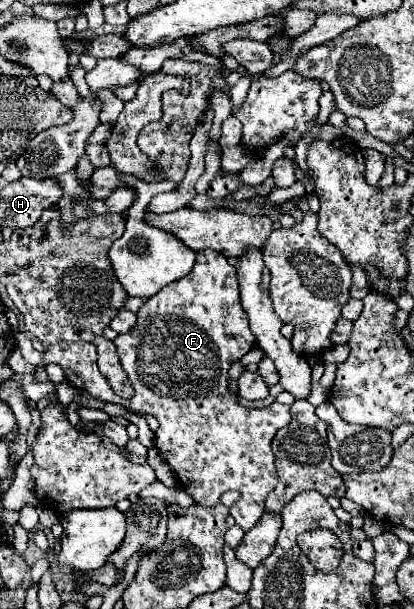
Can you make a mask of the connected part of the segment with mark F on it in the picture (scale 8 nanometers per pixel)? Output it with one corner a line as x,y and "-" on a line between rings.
202,249
202,251
198,251
198,253
196,253
194,269
192,269
186,277
182,277
182,279
178,279
178,281
166,285
162,291
158,291
156,295
152,295
152,297
146,301
146,305
138,311
138,321
136,321
136,325
132,327
132,331
128,331
128,333
124,333
124,335
118,335
116,347
118,347
118,357
120,357
120,361
122,361
122,367
124,367
124,371
128,373
128,379
130,379
130,383
132,383
132,387
134,387
134,391
136,391
136,393
134,393
134,399
128,399
128,401
116,397
116,395
112,393
108,381
104,381
104,377
100,375
97,365
97,348
96,345
92,345
92,343
86,343
86,341
76,341
76,343
64,341
64,343
58,343
58,345
50,345
50,347
42,353
42,361
44,361
46,365
48,365
48,363
60,365
60,367
64,369
64,373
66,373
66,381
68,381
70,385
74,385
76,389
86,391
88,395
92,395
92,397
96,397
96,399
100,401
116,403
116,405
120,405
120,407
124,407
124,409
128,409
128,411
132,411
134,415
140,415
140,417
154,415
154,417
158,419
158,423
160,423
160,427
158,427
158,431
156,431
156,447
158,447
158,451
164,455
164,459
168,461
168,465
172,467
172,471
176,473
176,479
178,479
180,487
182,487
186,493
190,493
190,495
194,497
196,503
200,503
200,505
204,505
204,507
218,505
218,503
220,503
220,495
222,495
224,491
230,491
230,489
240,491
240,499
230,507
230,515
236,519
236,525
238,525
238,527
242,527
244,531
250,531
250,529
260,521
260,517
264,515
264,501
266,501
266,495
268,495
268,493
276,487
276,483
278,483
276,467
274,467
274,455
272,455
270,443
272,443
276,431
278,431
280,427
286,427
286,425
290,423
290,409
288,409
286,405
280,405
278,401
274,401
268,409
250,409
250,407
240,405
238,399
236,399
236,395
232,395
232,393
228,391
228,383
226,383
226,381
230,379
230,377
228,377
230,365
236,363
238,359
242,359
242,357
254,347
254,335
252,335
252,331
250,331
250,327
248,327
248,315
246,315
246,311
240,307
238,277
236,277
236,273
234,273
234,267
226,261
224,255
220,255
220,253
212,251
212,249

